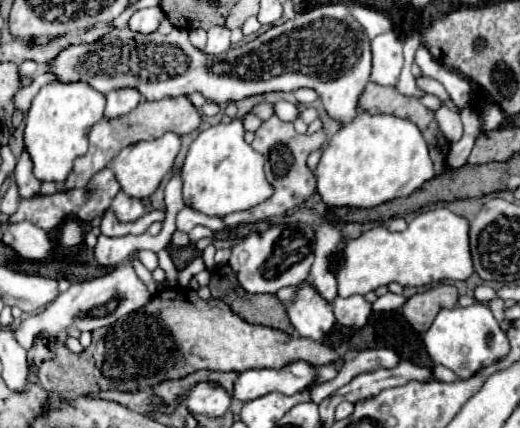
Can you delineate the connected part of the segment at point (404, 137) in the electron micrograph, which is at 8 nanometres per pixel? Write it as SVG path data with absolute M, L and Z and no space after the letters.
M360 111L352 123L344 125L332 141L322 151L320 163L316 167L316 181L318 181L318 193L322 199L332 207L376 207L380 203L408 197L416 189L420 189L426 181L436 177L434 163L428 153L428 145L420 133L420 129L402 117L396 115L370 115L366 111Z

